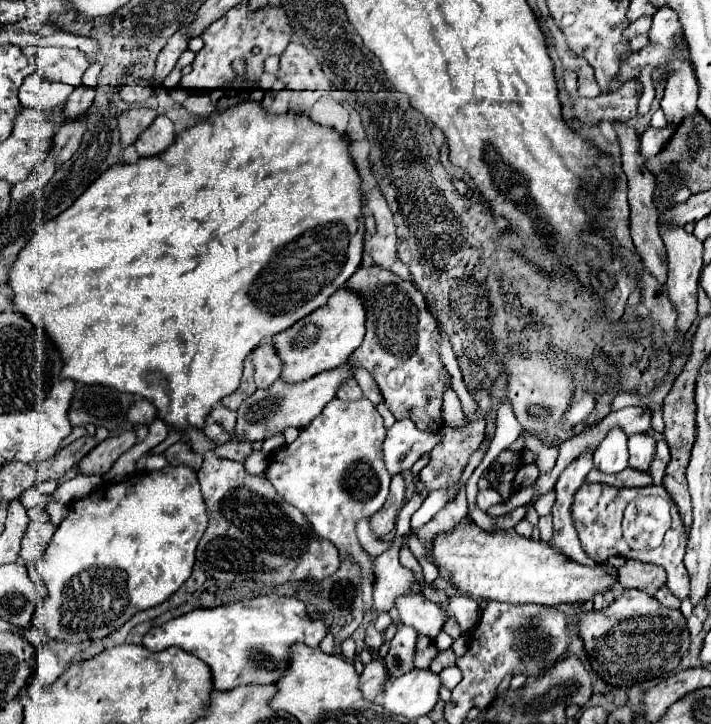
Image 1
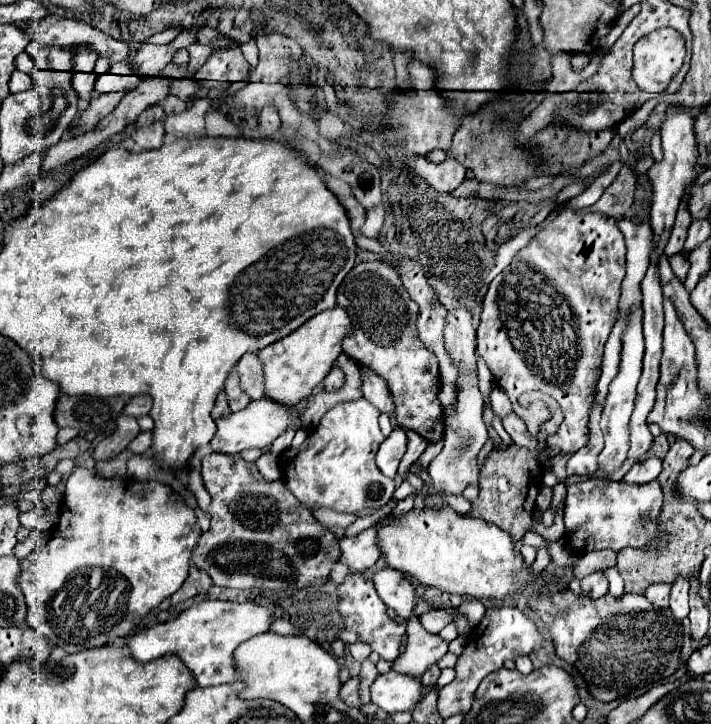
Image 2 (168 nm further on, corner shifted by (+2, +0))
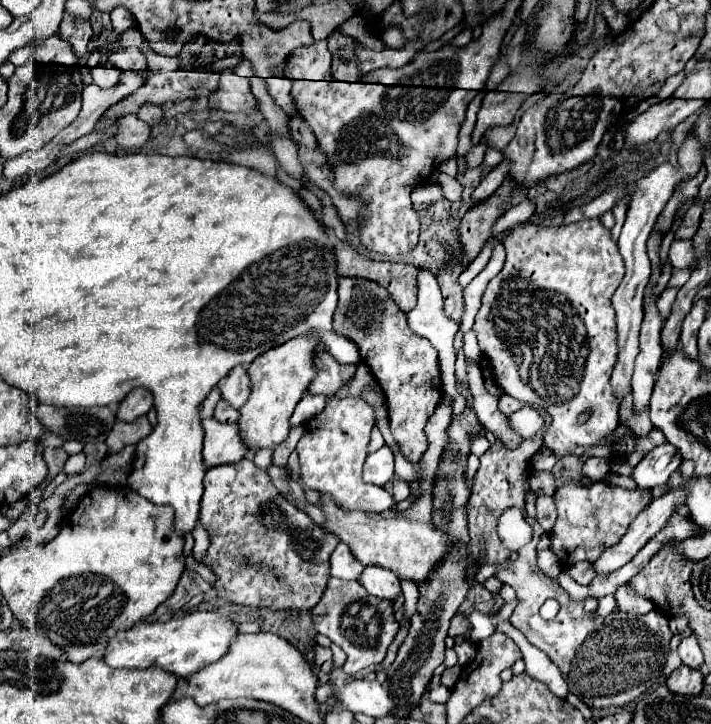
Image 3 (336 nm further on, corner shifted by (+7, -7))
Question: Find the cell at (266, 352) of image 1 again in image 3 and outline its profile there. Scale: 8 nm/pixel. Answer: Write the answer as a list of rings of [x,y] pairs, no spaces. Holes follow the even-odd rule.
[[[238,365],[230,371],[228,377],[222,379],[220,383],[220,391],[222,391],[222,397],[236,409],[240,409],[248,397],[250,397],[250,377],[248,377],[248,371]]]

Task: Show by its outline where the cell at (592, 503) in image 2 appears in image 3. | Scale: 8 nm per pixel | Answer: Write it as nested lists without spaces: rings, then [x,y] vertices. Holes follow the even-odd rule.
[[[570,481],[556,489],[554,499],[558,519],[550,533],[550,549],[558,555],[560,563],[568,567],[578,561],[594,563],[604,549],[616,545],[638,513],[650,505],[652,489],[624,489],[610,483],[592,483],[590,487],[582,487],[576,481]]]

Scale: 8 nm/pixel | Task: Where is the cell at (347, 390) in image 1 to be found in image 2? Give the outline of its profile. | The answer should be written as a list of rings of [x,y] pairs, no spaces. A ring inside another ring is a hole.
[[[333,366],[333,370],[323,378],[323,388],[327,392],[335,392],[335,390],[339,390],[343,386],[343,382],[345,382],[345,374],[341,372],[339,366]]]

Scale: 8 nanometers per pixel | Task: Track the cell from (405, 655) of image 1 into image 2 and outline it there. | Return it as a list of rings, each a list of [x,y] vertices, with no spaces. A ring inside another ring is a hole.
[[[359,574],[347,576],[345,582],[337,586],[337,596],[339,596],[339,614],[345,622],[345,630],[353,630],[359,636],[359,640],[369,644],[371,650],[375,650],[381,658],[395,660],[399,656],[399,644],[401,636],[405,634],[405,624],[399,624],[387,616],[387,606],[377,596],[373,580]]]

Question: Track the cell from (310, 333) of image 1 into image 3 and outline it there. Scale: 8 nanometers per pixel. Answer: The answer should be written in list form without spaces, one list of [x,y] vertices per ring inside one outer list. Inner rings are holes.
[[[296,337],[286,345],[278,345],[278,349],[270,349],[270,353],[262,353],[248,367],[252,379],[252,395],[240,409],[240,429],[244,433],[244,441],[250,449],[274,449],[280,441],[288,437],[290,425],[288,419],[294,413],[294,407],[308,391],[310,381],[316,377],[314,353],[320,349],[320,341],[314,337]]]

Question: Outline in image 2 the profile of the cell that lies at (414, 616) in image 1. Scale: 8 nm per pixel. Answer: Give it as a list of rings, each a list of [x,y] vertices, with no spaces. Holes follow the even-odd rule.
[[[381,568],[375,572],[373,582],[379,598],[387,604],[387,608],[393,608],[403,618],[413,616],[413,610],[417,606],[417,592],[403,572]]]

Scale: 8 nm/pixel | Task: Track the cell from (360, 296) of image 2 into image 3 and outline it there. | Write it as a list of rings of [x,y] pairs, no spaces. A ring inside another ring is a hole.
[[[338,279],[338,309],[334,313],[334,331],[358,345],[362,361],[372,371],[386,397],[390,431],[394,439],[402,447],[404,457],[412,463],[418,463],[428,445],[424,425],[444,397],[436,349],[428,339],[416,335],[408,327],[406,313],[402,313],[398,305],[390,301],[390,293],[368,279]]]

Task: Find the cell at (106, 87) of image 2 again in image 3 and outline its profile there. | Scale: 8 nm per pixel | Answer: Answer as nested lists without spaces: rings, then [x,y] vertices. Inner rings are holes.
[[[98,65],[98,67],[94,67],[90,73],[92,73],[92,79],[94,79],[94,83],[96,83],[98,87],[108,89],[108,87],[114,87],[114,85],[118,83],[118,77],[120,77],[122,71],[116,69],[116,67]]]

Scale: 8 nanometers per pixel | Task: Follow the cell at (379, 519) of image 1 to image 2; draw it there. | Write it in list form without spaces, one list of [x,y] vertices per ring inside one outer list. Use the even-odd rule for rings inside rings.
[[[371,526],[357,534],[355,538],[341,540],[341,562],[347,564],[351,572],[365,572],[369,570],[381,556],[377,546],[377,526]]]

